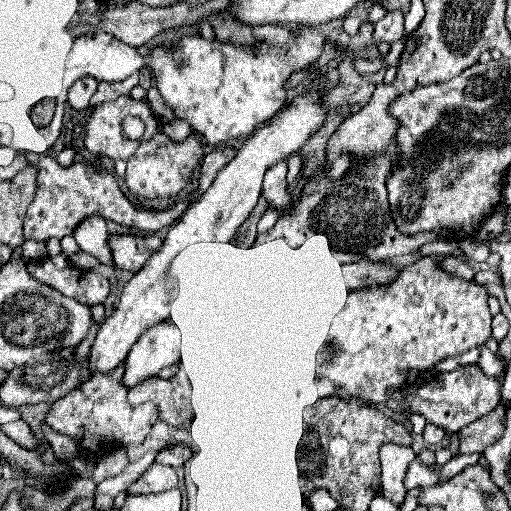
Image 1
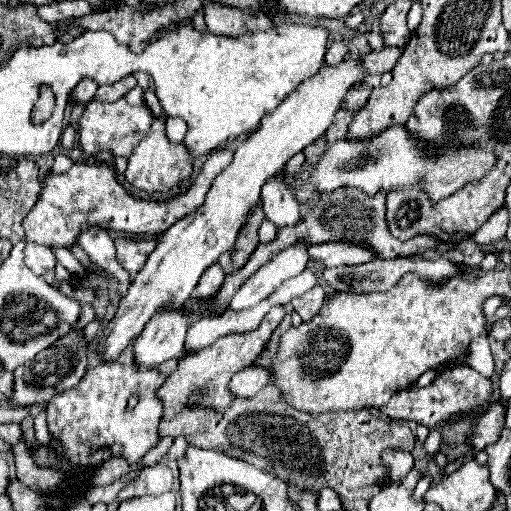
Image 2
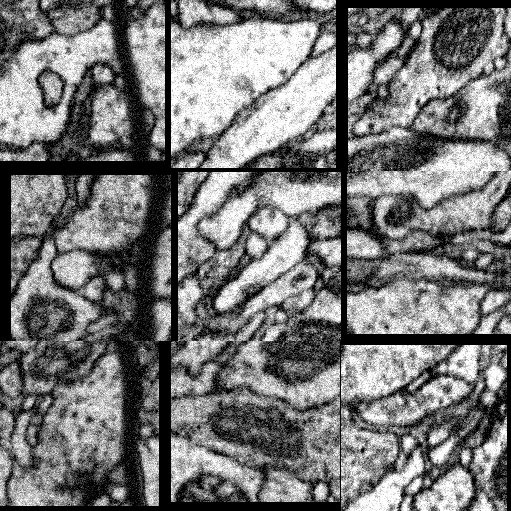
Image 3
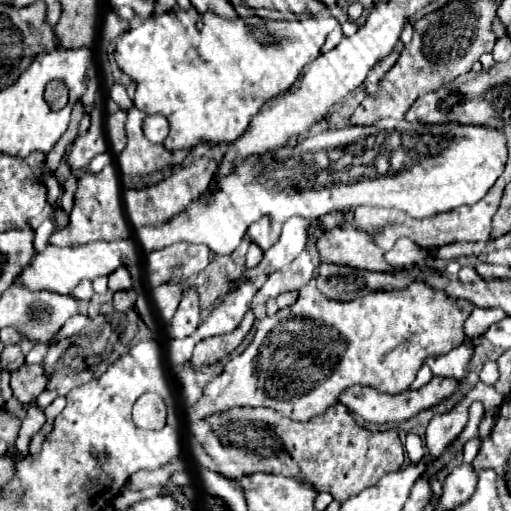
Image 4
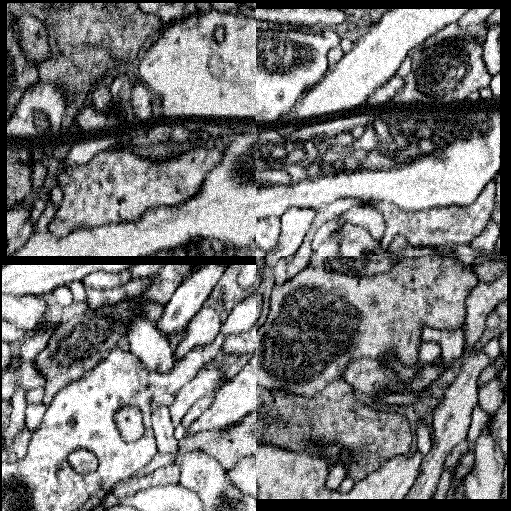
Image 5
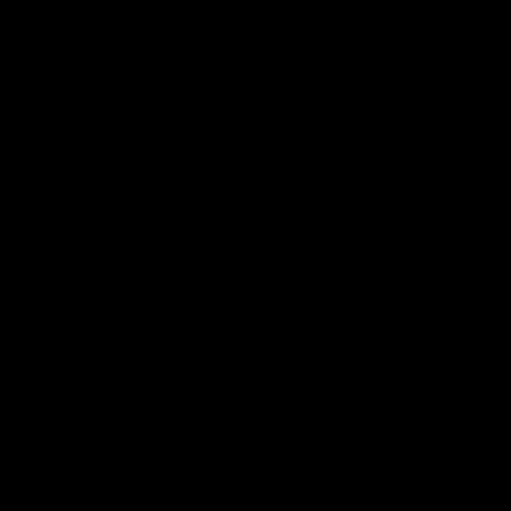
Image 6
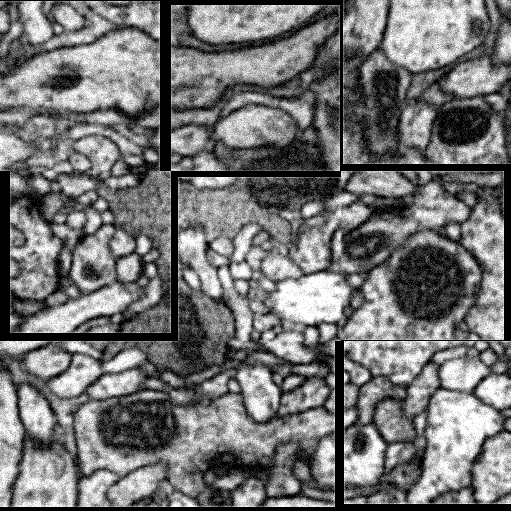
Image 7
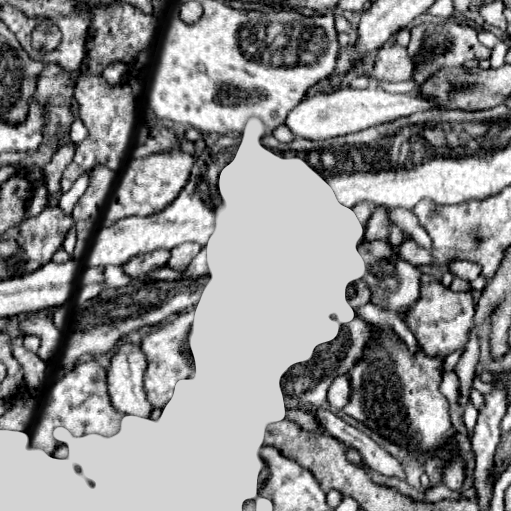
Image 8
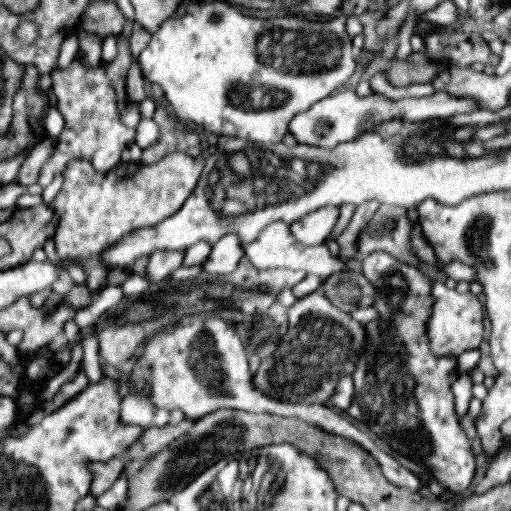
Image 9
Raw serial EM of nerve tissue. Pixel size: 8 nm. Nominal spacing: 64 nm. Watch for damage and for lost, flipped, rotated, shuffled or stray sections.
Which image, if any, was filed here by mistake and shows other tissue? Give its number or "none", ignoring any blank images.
7

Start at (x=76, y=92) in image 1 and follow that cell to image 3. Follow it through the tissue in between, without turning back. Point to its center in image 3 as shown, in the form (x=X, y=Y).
(x=104, y=74)

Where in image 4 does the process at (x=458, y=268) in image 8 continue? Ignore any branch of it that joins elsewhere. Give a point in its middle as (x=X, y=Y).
(x=485, y=271)

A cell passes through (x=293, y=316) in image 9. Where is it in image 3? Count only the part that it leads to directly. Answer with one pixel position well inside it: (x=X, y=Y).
(x=332, y=341)

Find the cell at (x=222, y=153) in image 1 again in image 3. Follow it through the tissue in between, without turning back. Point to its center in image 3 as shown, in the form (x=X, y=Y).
(x=131, y=204)

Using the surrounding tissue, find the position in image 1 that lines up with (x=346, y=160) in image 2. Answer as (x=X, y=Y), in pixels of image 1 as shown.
(x=346, y=160)

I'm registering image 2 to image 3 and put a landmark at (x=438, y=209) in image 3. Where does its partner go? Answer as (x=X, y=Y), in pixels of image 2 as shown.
(x=440, y=215)

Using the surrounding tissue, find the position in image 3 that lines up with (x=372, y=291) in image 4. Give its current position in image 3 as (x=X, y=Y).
(x=383, y=283)

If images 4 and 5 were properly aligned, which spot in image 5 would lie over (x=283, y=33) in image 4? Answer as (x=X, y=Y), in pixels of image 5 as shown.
(x=283, y=47)

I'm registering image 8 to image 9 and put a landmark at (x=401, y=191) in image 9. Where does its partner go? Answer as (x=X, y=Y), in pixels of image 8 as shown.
(x=395, y=189)

